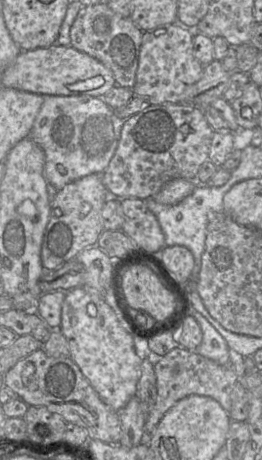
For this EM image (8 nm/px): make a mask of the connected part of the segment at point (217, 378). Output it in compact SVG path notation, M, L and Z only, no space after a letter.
M176 347L174 349L172 349L169 353L167 353L166 355L164 355L163 357L161 358L155 358L154 359L154 372L155 372L155 375L156 375L156 388L157 388L157 397L156 397L156 402L154 404L154 407L152 408L152 410L147 414L147 417L146 417L146 421L145 421L145 424L144 424L144 431L148 432L151 434L151 439L152 439L152 434L156 428L156 426L158 425L159 421L162 419L162 417L164 416L164 414L176 403L178 402L179 400L189 396L189 395L201 395L201 396L208 396L208 397L211 397L213 399L215 399L222 407L223 409L226 411L226 412L229 412L230 409L231 409L231 405L232 405L232 401L231 401L231 392L232 392L232 389L234 387L234 384L237 382L238 380L238 377L237 377L237 374L235 372L235 370L233 369L233 367L231 366L231 362L225 364L225 365L221 365L221 364L218 364L216 362L214 362L213 360L210 360L206 357L203 357L197 353L195 353L194 351L189 351L183 347Z

